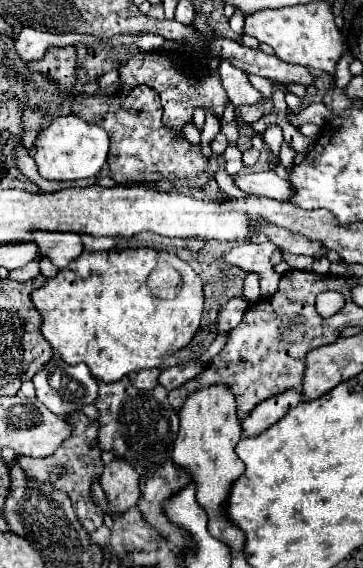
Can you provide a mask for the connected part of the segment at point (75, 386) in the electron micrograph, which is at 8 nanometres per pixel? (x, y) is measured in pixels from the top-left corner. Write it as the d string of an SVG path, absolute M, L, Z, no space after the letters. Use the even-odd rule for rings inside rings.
M75 365L75 381L67 375L61 377L59 389L49 385L49 375L45 371L35 373L33 377L37 399L55 415L69 415L79 411L83 405L89 405L97 397L97 381L89 373L87 365Z

